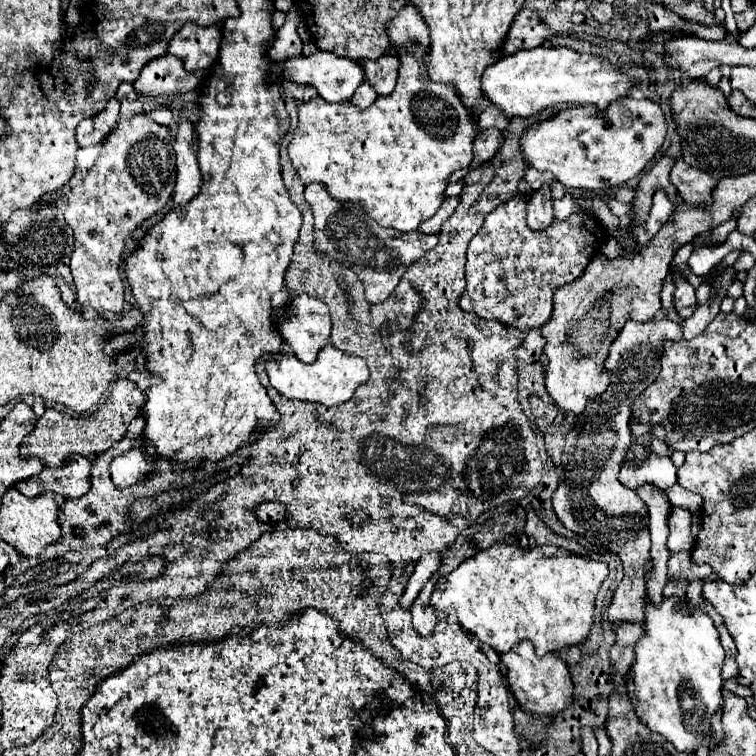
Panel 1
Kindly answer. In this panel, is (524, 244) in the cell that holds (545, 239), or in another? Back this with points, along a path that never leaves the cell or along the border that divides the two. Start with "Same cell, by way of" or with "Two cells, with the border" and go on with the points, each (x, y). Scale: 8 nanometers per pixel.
Same cell, by way of (534, 242)

